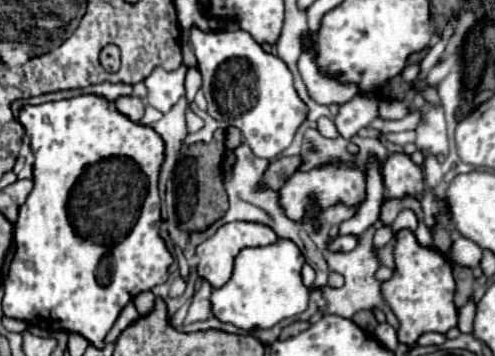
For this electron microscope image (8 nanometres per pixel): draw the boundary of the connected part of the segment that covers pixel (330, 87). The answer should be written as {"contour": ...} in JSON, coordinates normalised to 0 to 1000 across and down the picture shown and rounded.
{"contour":[[[636,138],[608,149],[604,205],[624,250],[624,267],[648,295],[693,295],[725,256],[717,233],[693,233],[681,211],[653,211],[653,199],[644,199],[644,183],[636,177]]]}

